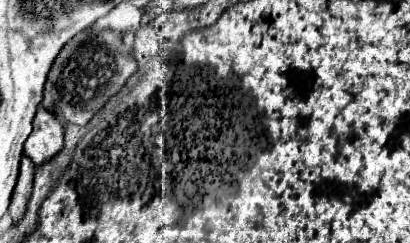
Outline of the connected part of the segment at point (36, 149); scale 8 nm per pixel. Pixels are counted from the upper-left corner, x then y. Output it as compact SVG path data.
M38 106L36 122L30 138L24 144L24 154L34 162L34 166L40 166L48 158L58 154L64 146L64 128L54 118L54 114L50 110L44 110L42 106Z

